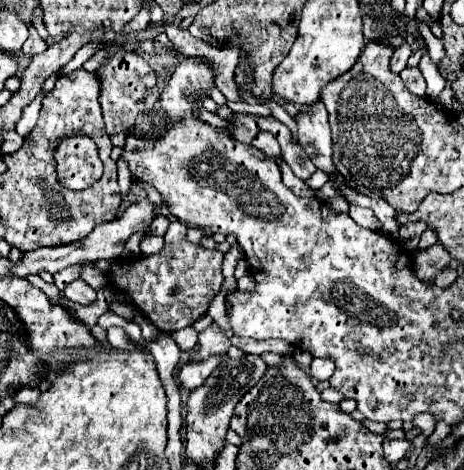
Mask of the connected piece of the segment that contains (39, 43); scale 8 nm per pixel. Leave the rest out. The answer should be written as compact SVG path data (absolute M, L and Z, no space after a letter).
M29 27L29 39L27 39L25 45L23 45L23 53L29 55L29 57L33 57L33 55L43 53L45 49L47 49L47 43L37 35L35 27Z

